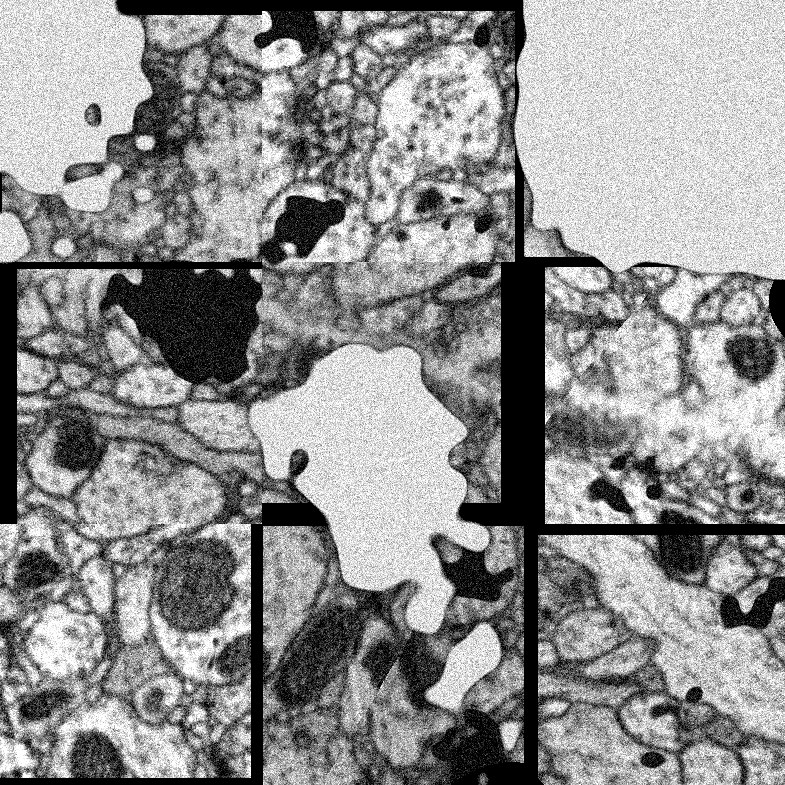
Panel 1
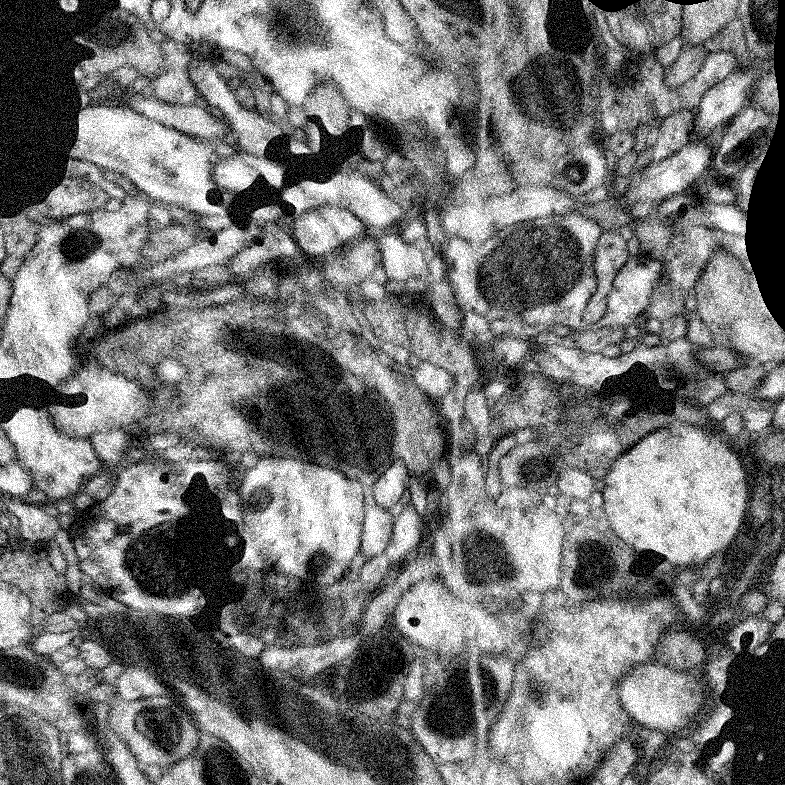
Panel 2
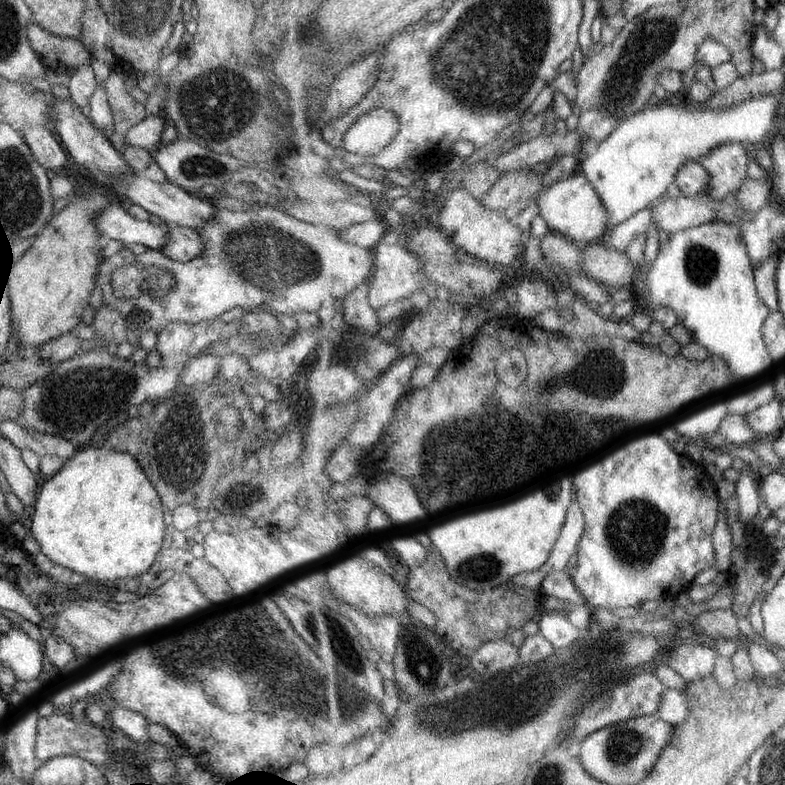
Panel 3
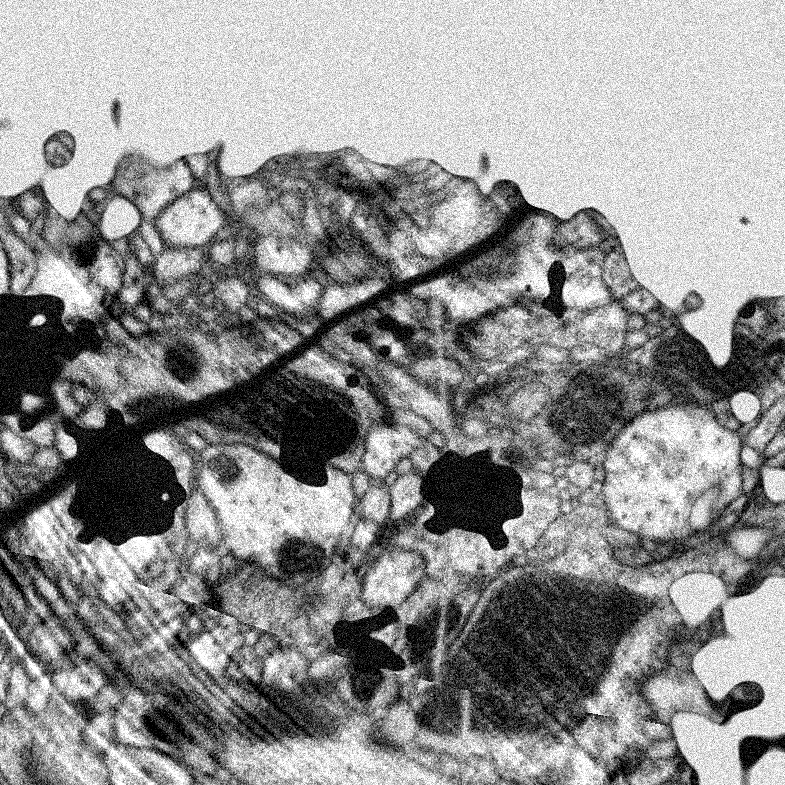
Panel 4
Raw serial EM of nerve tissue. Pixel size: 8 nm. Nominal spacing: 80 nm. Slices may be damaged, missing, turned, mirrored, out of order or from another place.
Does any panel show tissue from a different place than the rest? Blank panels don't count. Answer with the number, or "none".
1

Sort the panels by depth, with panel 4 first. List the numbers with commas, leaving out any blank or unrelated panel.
4, 3, 2

